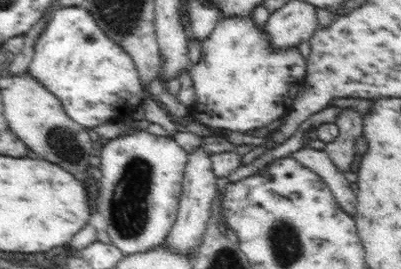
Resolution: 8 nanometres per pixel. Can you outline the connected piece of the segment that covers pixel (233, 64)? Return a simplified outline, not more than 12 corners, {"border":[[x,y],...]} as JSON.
{"border":[[222,17],[192,65],[189,115],[248,133],[286,115],[306,59]]}

